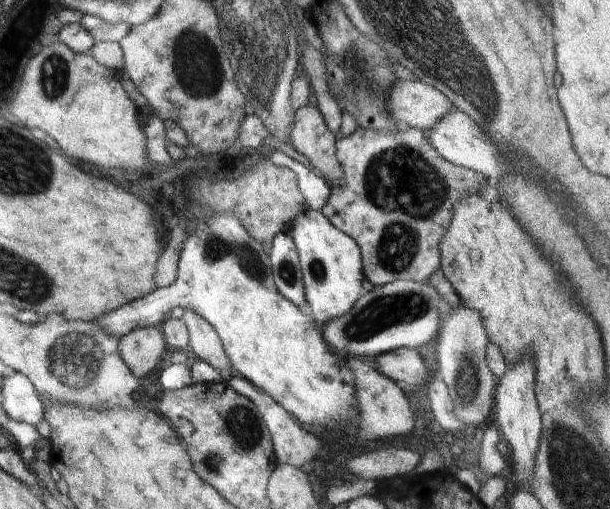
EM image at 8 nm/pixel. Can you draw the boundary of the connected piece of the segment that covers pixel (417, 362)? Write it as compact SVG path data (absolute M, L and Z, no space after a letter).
M398 347L381 352L371 361L374 368L394 382L425 388L434 374L430 374L418 349Z

